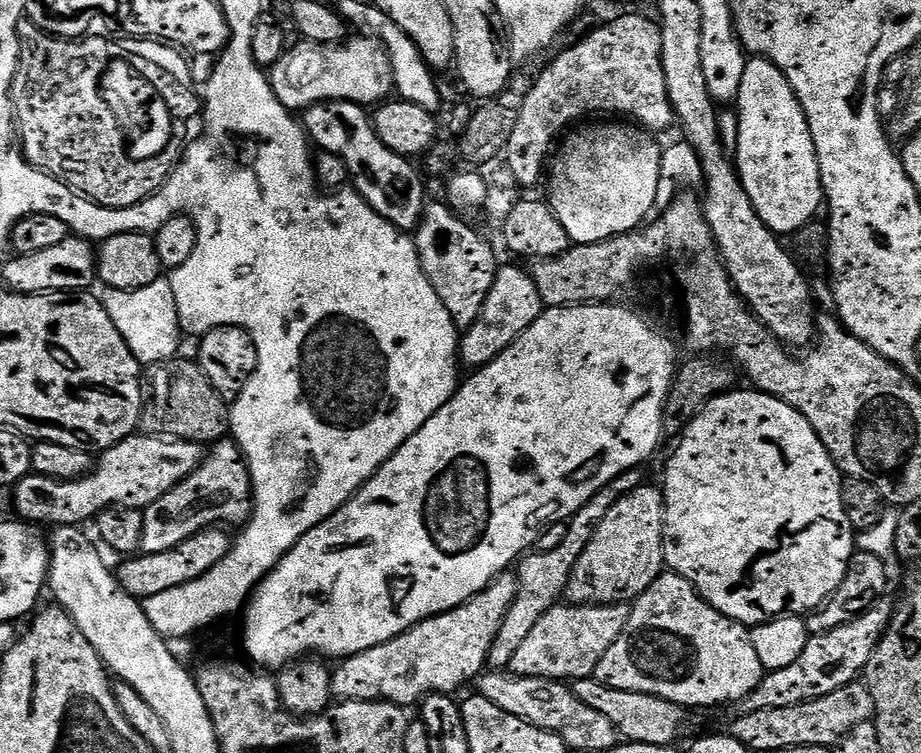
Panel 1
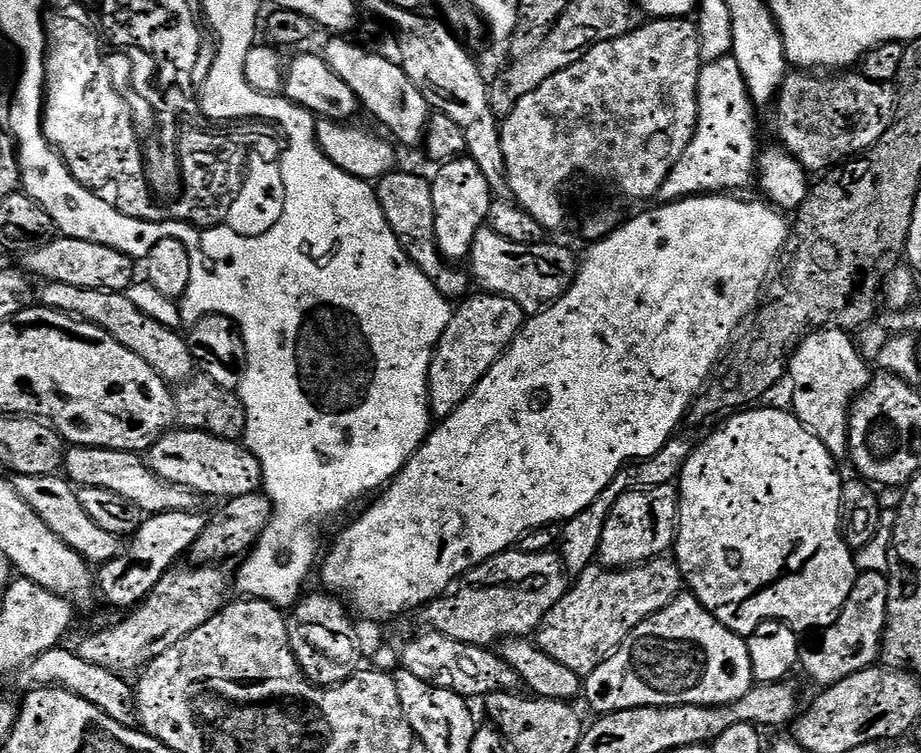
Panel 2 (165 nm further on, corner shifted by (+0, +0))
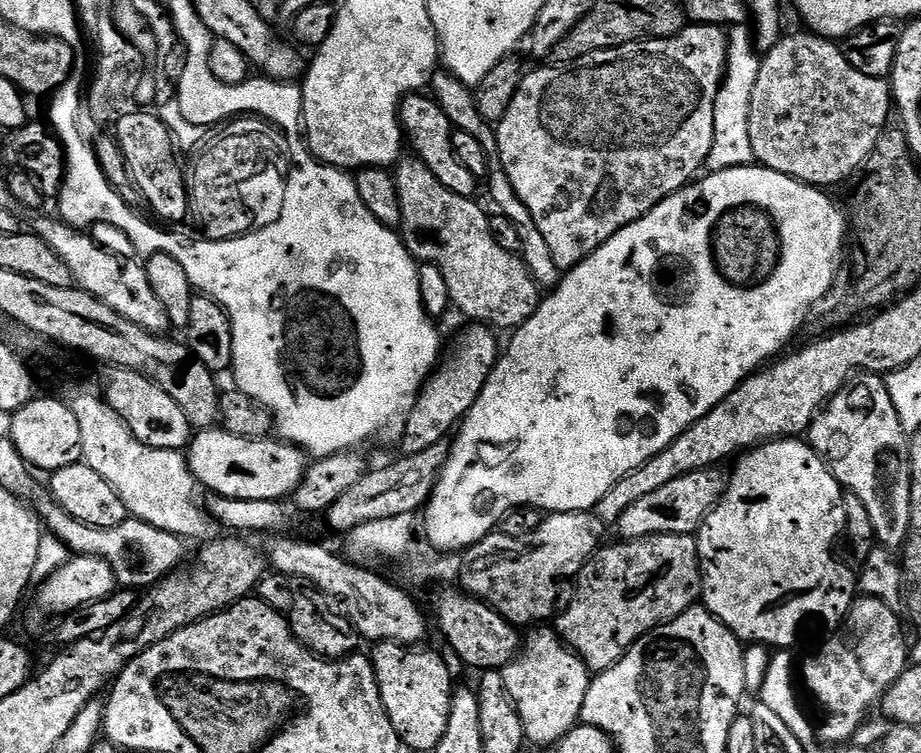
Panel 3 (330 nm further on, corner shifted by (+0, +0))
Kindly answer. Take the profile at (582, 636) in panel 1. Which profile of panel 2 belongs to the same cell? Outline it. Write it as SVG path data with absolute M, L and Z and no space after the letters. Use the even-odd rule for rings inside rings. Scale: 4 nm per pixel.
M672 558L647 560L635 568L590 567L575 577L568 593L544 615L534 642L583 678L607 660L642 621L671 604L681 592L680 567Z

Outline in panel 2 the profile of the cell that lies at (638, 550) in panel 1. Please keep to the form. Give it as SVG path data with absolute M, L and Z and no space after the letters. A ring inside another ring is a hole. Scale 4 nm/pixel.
M665 482L655 486L640 486L614 502L602 530L598 560L605 568L635 568L647 560L657 559L669 551L678 527L678 488Z

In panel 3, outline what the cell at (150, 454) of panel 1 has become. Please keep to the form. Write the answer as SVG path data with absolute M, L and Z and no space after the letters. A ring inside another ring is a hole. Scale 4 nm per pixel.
M201 428L193 435L192 443L186 449L188 469L194 474L197 485L201 489L209 488L209 493L225 496L231 500L284 500L291 497L298 485L304 481L310 463L303 448L287 443L279 438L259 440L258 438L242 438L238 434L230 434L227 428Z

